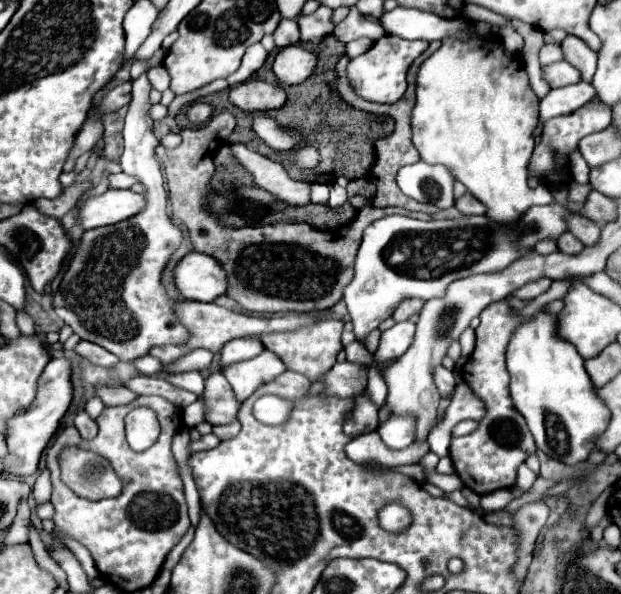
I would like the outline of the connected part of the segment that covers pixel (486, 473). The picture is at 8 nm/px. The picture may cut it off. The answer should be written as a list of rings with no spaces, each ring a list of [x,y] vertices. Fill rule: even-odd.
[[[504,300],[486,306],[480,314],[480,326],[476,328],[476,348],[461,370],[464,382],[484,402],[486,414],[478,422],[478,428],[474,432],[470,432],[468,436],[452,438],[449,453],[462,484],[480,496],[498,488],[510,488],[514,484],[516,470],[522,462],[526,462],[528,452],[536,452],[536,444],[524,422],[524,416],[514,408],[510,400],[510,378],[504,364],[506,344],[520,322],[524,322],[524,318],[510,316],[510,306]]]

